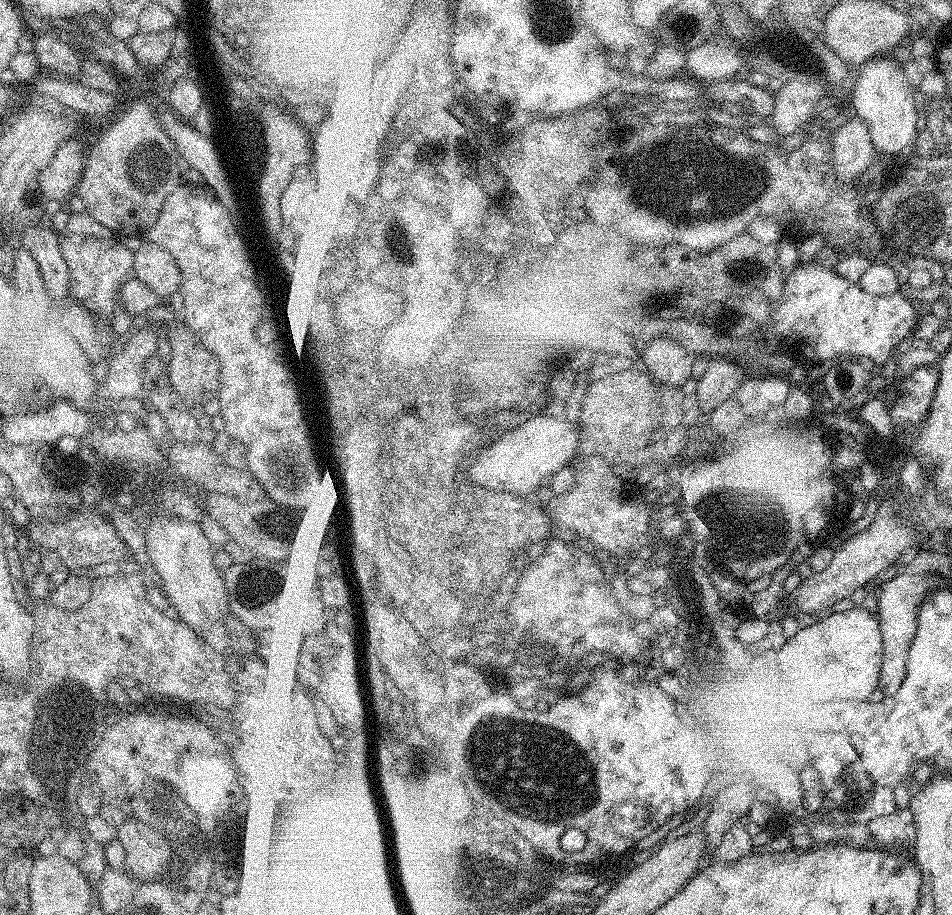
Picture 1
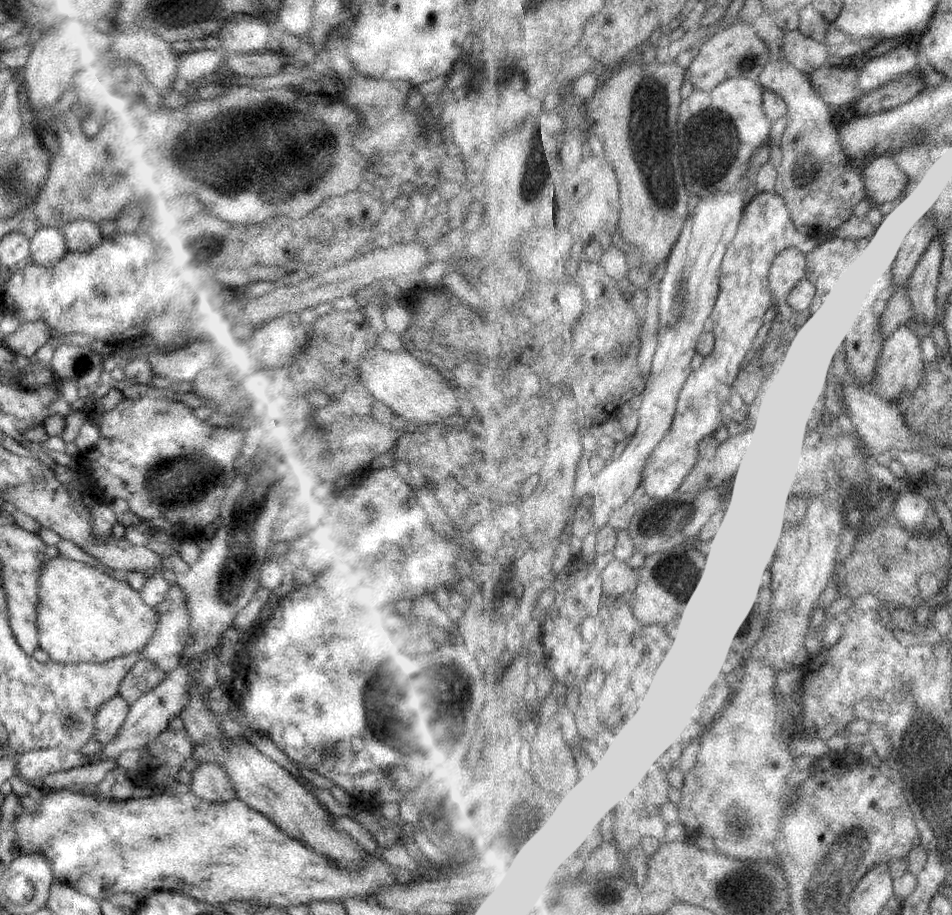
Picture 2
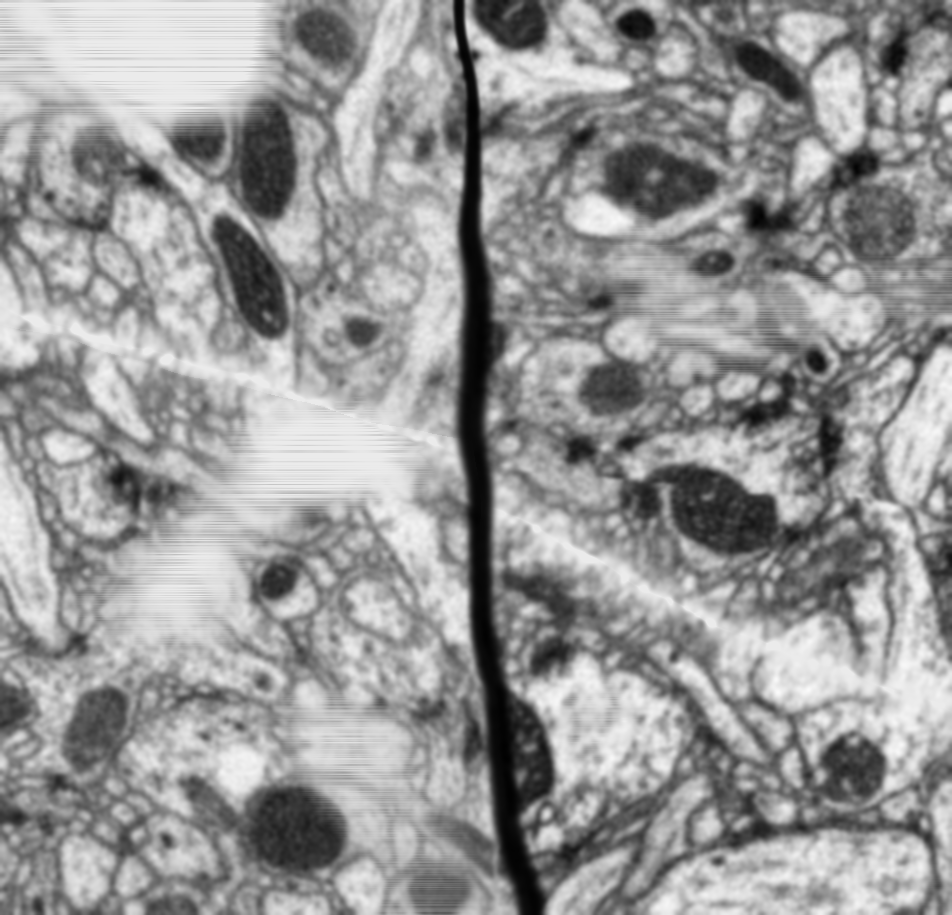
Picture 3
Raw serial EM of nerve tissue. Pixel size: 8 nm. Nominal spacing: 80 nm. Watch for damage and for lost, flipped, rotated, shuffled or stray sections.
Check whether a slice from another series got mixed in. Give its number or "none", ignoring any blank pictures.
none

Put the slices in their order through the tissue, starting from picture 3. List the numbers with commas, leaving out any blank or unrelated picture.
3, 1, 2

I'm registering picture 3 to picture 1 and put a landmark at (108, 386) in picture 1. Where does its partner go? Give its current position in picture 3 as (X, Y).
(141, 397)

